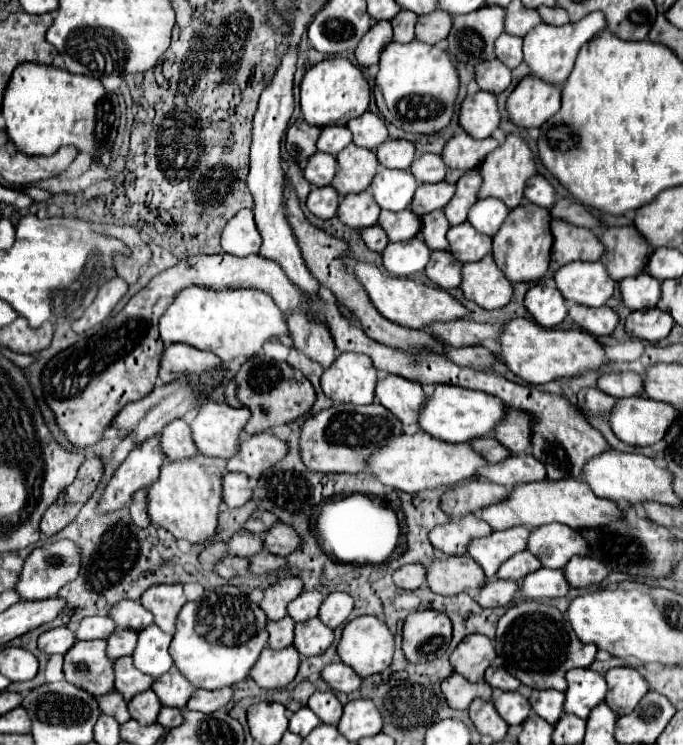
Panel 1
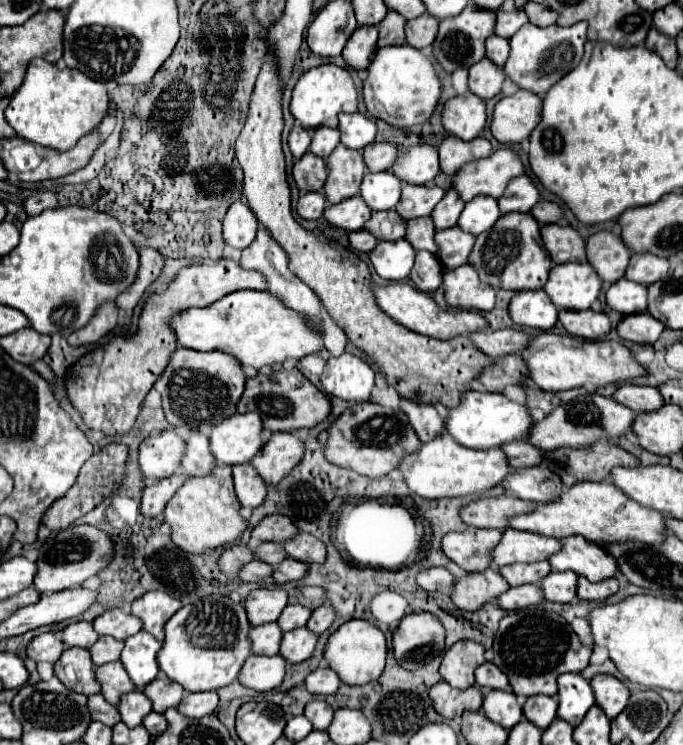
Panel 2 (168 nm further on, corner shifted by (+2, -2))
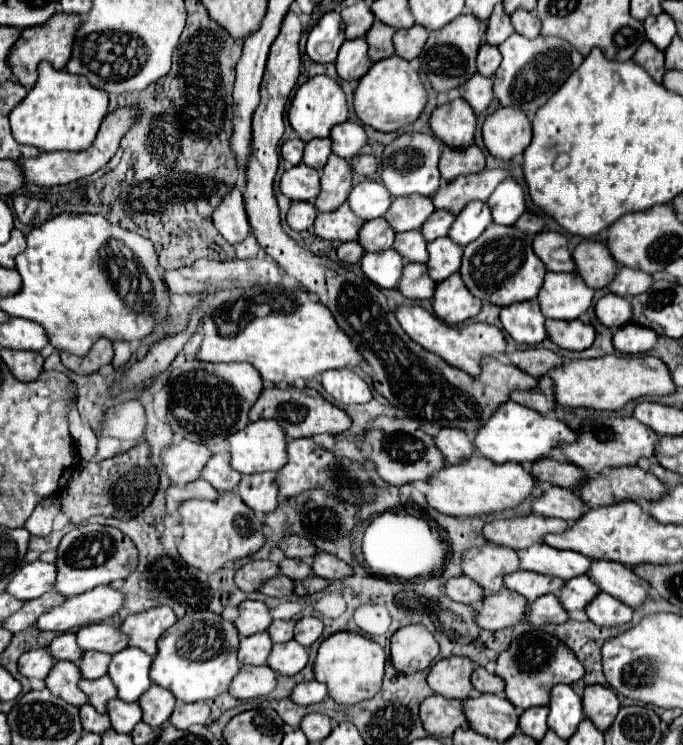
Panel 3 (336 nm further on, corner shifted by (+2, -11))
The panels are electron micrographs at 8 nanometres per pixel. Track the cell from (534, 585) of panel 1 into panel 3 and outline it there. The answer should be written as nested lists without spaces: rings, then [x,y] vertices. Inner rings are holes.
[[[576,576],[566,582],[566,586],[560,592],[560,602],[568,612],[584,610],[594,596],[600,594],[600,588],[588,578],[588,576]]]

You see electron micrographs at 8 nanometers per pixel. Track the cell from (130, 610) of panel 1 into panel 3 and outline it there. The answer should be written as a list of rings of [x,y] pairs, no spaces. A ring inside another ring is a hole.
[[[90,624],[76,632],[76,642],[82,650],[96,650],[104,654],[116,654],[128,646],[128,638],[110,624]]]

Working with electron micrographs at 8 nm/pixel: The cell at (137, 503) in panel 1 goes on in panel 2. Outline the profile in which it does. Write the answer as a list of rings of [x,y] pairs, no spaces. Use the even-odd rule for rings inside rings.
[[[184,475],[176,477],[166,477],[162,481],[158,481],[156,485],[150,485],[142,491],[142,505],[140,511],[144,517],[158,517],[162,513],[162,509],[166,507],[168,499],[174,495],[174,491],[184,483]]]

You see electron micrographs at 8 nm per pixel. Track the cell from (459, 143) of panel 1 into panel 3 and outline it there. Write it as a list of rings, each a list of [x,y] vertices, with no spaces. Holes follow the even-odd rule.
[[[472,144],[468,148],[444,148],[440,158],[440,174],[444,180],[454,180],[458,176],[468,176],[484,170],[484,154]]]

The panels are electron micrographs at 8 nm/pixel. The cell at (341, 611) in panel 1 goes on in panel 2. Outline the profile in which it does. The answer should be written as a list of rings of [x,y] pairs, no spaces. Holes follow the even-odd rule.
[[[324,603],[324,605],[320,605],[318,609],[312,611],[312,617],[310,617],[306,627],[320,635],[334,623],[334,619],[336,619],[336,609],[330,603]]]

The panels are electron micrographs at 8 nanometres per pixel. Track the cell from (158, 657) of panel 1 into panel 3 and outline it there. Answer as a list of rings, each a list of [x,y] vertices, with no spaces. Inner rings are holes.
[[[132,646],[112,656],[112,662],[108,666],[108,676],[116,684],[120,700],[136,702],[150,688],[152,684],[148,676],[150,664],[152,664],[152,656]]]

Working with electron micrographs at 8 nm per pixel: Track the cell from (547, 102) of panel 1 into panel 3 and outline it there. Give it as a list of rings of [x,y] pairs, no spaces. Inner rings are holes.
[[[498,108],[482,126],[486,150],[500,160],[522,154],[532,140],[532,124],[518,108]]]

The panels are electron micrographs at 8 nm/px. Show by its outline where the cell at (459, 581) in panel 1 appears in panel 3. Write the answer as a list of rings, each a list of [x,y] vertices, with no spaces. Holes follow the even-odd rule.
[[[508,588],[502,592],[490,594],[482,600],[476,622],[484,630],[504,630],[526,620],[528,600]]]

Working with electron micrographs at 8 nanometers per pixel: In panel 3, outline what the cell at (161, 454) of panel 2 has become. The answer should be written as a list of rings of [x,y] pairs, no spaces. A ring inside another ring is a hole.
[[[190,440],[174,444],[162,452],[166,472],[172,478],[172,482],[178,486],[198,480],[200,472],[204,470],[204,464],[208,464],[210,456],[212,456],[212,452],[208,446],[196,444]]]

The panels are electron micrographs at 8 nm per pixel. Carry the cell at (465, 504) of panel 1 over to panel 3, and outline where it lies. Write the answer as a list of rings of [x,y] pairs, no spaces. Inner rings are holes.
[[[530,514],[522,518],[488,522],[484,526],[484,536],[488,542],[496,542],[512,550],[524,550],[532,544],[542,544],[546,534],[564,532],[564,528],[568,528],[566,520]]]

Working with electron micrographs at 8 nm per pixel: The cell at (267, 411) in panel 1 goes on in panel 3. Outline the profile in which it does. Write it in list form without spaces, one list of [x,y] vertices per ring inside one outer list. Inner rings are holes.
[[[270,388],[270,390],[264,390],[260,394],[260,398],[256,400],[256,404],[250,408],[250,420],[262,420],[262,418],[278,420],[278,424],[284,428],[288,438],[304,438],[304,436],[324,434],[324,432],[342,434],[352,426],[350,416],[342,408],[330,404],[312,388],[304,388],[304,390]]]

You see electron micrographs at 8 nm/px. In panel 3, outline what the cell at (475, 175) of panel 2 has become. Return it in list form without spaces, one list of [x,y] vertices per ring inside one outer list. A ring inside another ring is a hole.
[[[484,170],[478,174],[460,176],[448,182],[444,188],[440,188],[432,198],[432,204],[436,204],[436,210],[460,214],[460,210],[472,200],[486,202],[488,196],[494,192],[494,188],[508,176],[510,174],[504,170]]]

